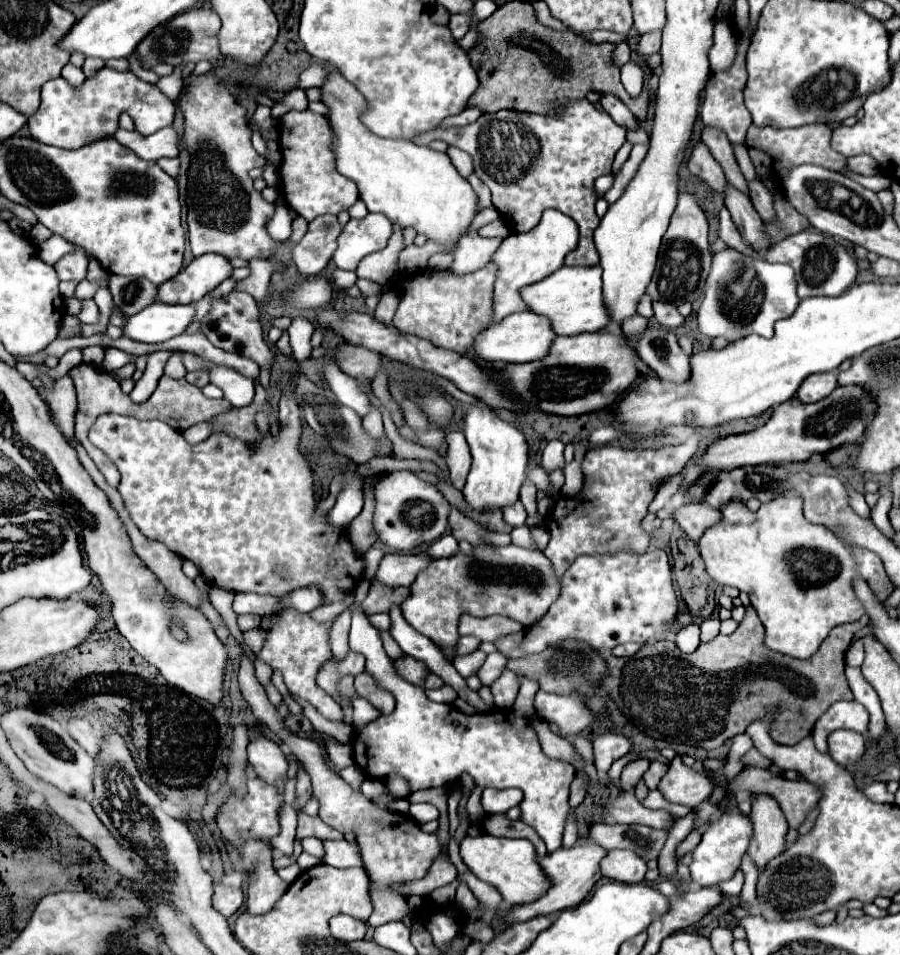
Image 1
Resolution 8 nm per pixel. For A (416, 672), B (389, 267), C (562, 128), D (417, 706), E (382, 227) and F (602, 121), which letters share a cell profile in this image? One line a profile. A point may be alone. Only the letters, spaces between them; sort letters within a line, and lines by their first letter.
A
B
C F
D
E

